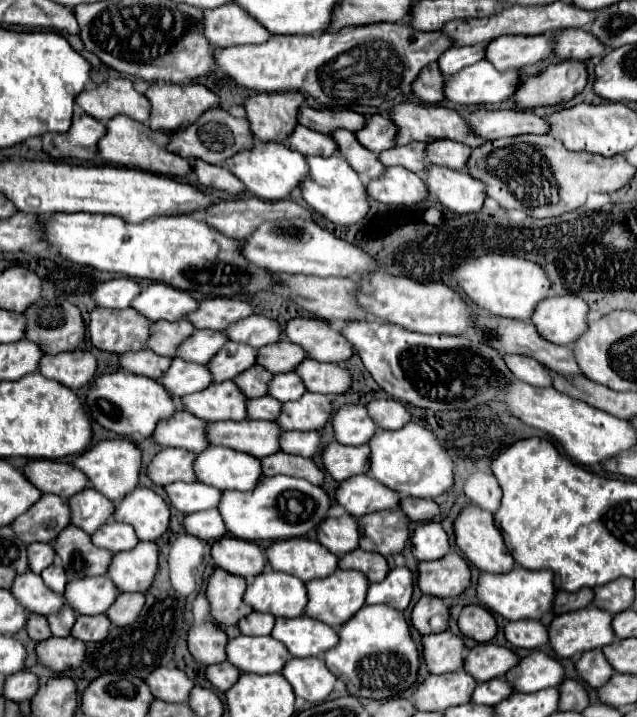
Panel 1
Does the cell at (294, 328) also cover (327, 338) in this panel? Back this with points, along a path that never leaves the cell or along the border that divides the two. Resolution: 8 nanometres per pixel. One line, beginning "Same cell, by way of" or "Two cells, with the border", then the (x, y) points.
Same cell, by way of (297, 335)

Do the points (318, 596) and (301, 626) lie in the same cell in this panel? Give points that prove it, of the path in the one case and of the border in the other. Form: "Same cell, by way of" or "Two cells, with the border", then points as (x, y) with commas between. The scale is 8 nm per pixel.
Two cells, with the border (304, 615), (309, 616), (309, 618), (315, 618), (315, 620), (323, 622), (323, 624), (327, 624), (327, 626), (331, 626), (331, 628), (338, 629)

